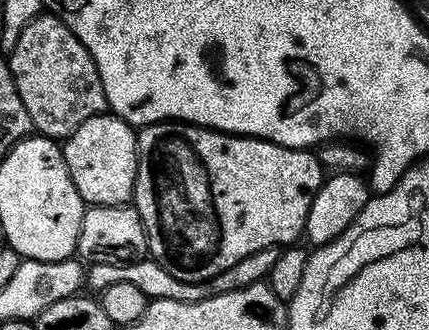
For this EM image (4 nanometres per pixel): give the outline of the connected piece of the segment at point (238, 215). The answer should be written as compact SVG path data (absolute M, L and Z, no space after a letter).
M159 120L157 124L145 125L138 132L138 163L142 166L154 164L154 176L158 179L158 232L162 235L166 248L162 248L156 253L156 259L159 264L166 267L168 274L172 274L184 282L200 282L212 278L216 274L236 266L236 262L240 262L240 258L248 258L248 254L256 254L256 250L281 249L283 246L290 246L301 241L306 231L308 210L324 179L324 165L313 151L285 148L279 144L273 144L270 140L258 140L255 136L235 136L225 132L216 132L212 128L204 128L200 124L188 124L181 120Z

